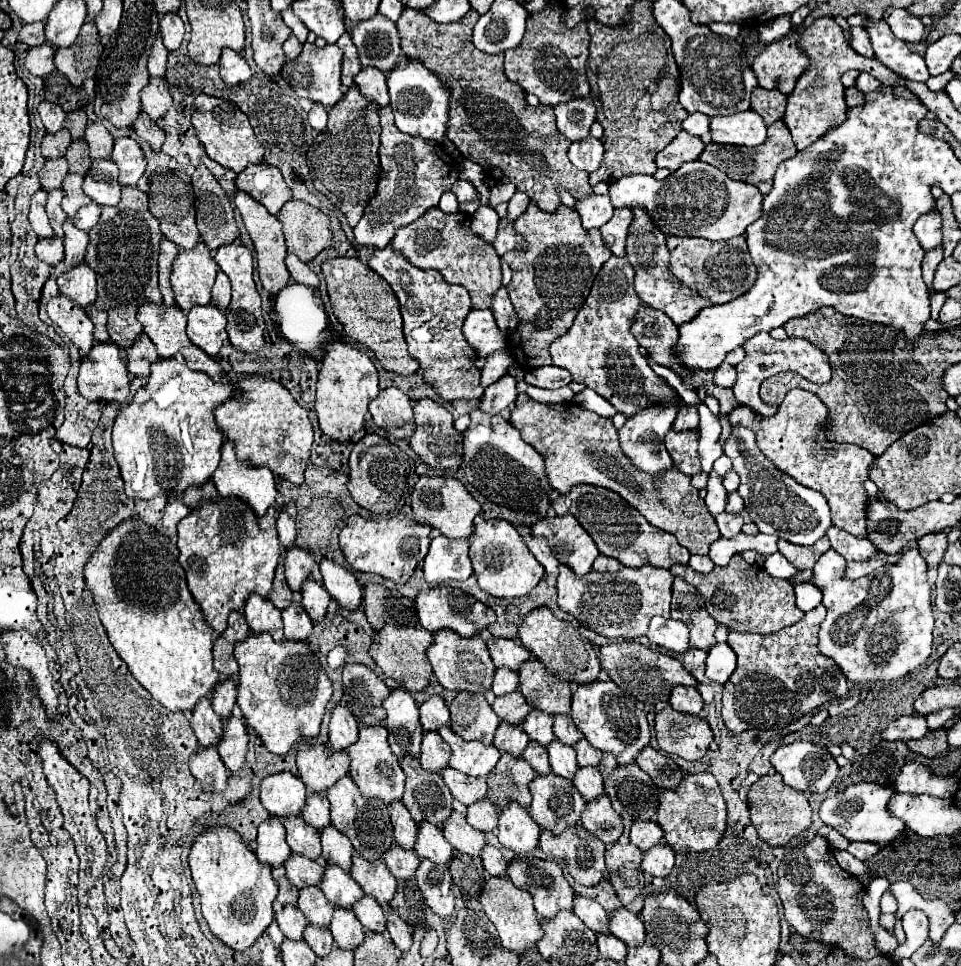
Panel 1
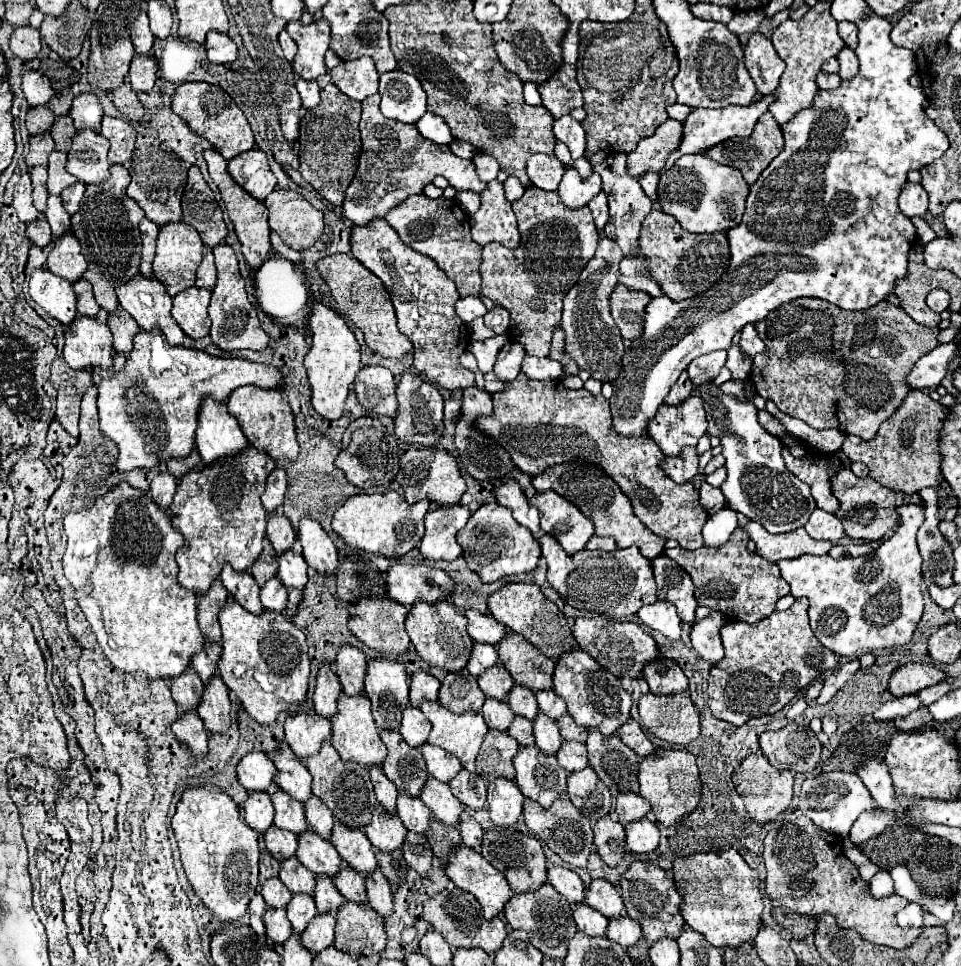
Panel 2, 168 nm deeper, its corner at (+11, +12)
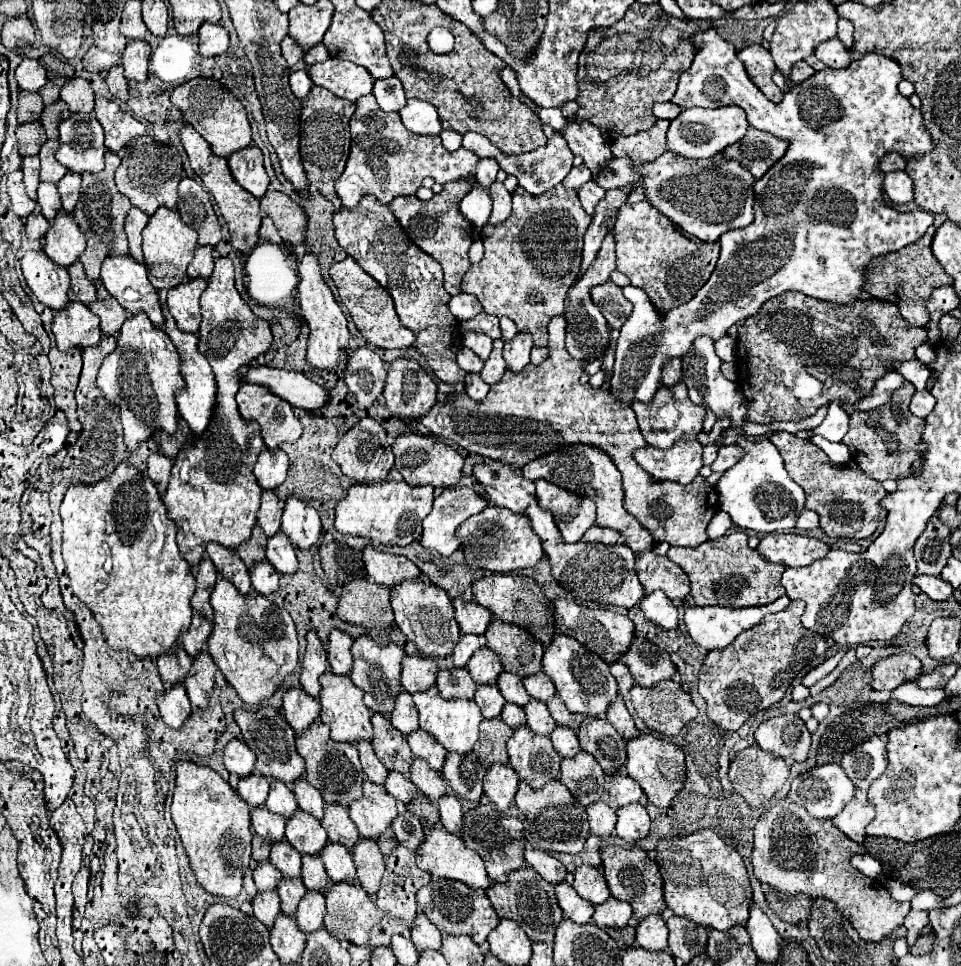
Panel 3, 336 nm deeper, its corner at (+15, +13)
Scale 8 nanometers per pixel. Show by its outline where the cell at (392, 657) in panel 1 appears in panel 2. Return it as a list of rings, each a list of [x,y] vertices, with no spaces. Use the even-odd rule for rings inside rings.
[[[362,597],[352,607],[348,627],[370,649],[376,649],[378,653],[382,653],[386,657],[398,657],[398,655],[406,653],[408,645],[410,645],[408,633],[404,629],[406,613],[408,613],[408,609],[404,605],[392,601],[392,599],[368,599],[368,597]]]

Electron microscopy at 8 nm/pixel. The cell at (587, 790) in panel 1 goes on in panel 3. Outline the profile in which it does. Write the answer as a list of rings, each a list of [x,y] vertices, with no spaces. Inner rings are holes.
[[[556,726],[556,730],[552,732],[550,736],[556,752],[562,756],[562,758],[572,758],[580,752],[580,746],[578,746],[578,738],[576,738],[576,732],[572,728],[566,728],[566,726]]]

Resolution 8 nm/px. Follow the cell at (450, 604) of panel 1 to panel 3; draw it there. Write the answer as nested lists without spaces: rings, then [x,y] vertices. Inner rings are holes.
[[[372,546],[364,548],[362,556],[364,556],[368,576],[380,586],[394,588],[394,586],[402,584],[404,580],[422,578],[420,568],[404,556],[394,556],[394,554],[388,554],[388,552],[380,552]]]

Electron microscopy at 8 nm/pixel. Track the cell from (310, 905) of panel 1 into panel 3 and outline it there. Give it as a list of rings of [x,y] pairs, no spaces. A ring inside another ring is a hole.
[[[278,842],[272,846],[270,864],[276,866],[284,878],[298,878],[302,872],[302,856],[288,842]]]

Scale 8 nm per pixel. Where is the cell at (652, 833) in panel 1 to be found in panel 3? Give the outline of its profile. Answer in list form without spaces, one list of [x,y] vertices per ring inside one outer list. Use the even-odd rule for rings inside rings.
[[[620,772],[620,774],[614,774],[614,780],[612,780],[612,786],[610,786],[610,800],[622,808],[622,806],[628,806],[632,802],[638,802],[642,796],[642,788],[630,778],[626,776],[626,772]]]

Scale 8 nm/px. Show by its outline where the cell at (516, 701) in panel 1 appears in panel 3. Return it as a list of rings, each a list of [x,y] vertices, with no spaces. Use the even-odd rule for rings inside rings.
[[[480,648],[468,662],[468,672],[476,684],[496,684],[502,674],[502,664],[490,648]]]

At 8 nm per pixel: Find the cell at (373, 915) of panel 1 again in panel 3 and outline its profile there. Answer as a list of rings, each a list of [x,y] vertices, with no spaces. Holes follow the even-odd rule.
[[[330,844],[324,848],[324,852],[320,852],[320,858],[326,866],[328,878],[338,884],[338,882],[346,882],[346,884],[354,884],[356,882],[356,868],[352,862],[352,854],[342,848],[340,844]]]

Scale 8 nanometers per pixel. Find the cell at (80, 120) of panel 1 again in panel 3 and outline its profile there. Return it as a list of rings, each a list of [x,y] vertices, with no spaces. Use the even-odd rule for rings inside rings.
[[[56,78],[56,80],[46,82],[46,86],[38,92],[42,96],[42,100],[44,100],[44,106],[54,104],[60,98],[60,88],[64,86],[64,82],[66,82],[66,78]]]

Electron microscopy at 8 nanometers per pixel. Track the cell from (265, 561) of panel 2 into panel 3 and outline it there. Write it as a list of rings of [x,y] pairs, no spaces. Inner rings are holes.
[[[254,526],[252,538],[250,538],[248,542],[240,544],[240,546],[236,548],[236,552],[238,552],[238,556],[244,560],[244,564],[246,564],[248,568],[252,568],[252,564],[266,560],[266,556],[264,556],[264,544],[266,544],[266,542],[268,542],[268,538],[264,536],[262,528],[260,528],[260,526]]]

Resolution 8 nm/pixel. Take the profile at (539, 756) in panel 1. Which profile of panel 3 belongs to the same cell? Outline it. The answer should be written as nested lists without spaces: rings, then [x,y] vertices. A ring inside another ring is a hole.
[[[506,704],[500,718],[510,726],[510,728],[518,728],[520,724],[526,724],[526,714],[522,708],[516,708],[516,704]]]

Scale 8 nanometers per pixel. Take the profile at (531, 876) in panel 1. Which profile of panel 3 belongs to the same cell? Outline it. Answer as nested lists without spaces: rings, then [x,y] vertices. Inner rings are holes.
[[[480,806],[464,812],[464,832],[462,838],[468,848],[482,856],[486,864],[486,872],[494,882],[506,882],[508,874],[526,866],[524,860],[524,824],[516,816],[508,816],[504,812],[494,810],[492,806]]]

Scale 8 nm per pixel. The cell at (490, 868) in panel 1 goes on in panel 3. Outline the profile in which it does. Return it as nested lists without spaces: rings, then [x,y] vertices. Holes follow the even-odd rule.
[[[444,796],[438,800],[438,810],[440,810],[440,822],[442,826],[452,832],[452,834],[462,834],[464,830],[464,812],[460,802],[454,796]]]

